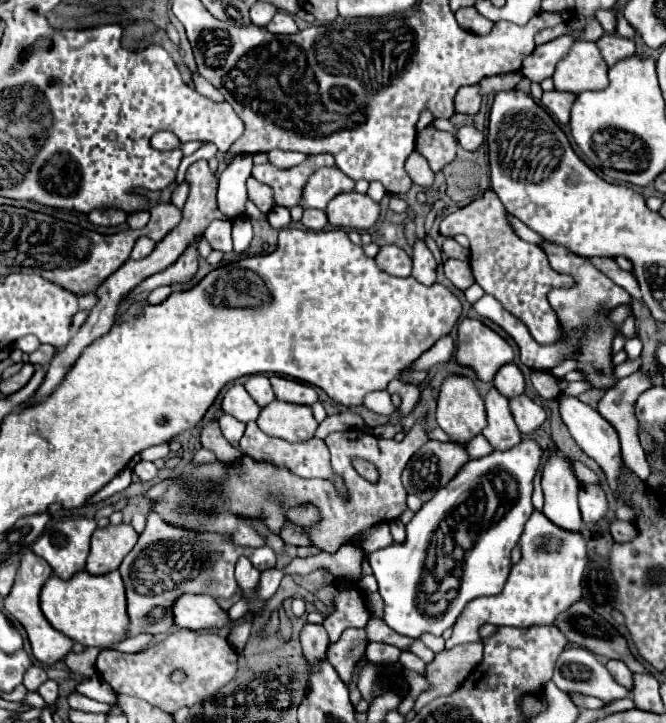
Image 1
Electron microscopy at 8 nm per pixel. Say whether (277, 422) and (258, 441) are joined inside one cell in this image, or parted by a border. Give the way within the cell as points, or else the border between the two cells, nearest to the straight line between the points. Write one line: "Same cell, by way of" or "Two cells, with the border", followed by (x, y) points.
Two cells, with the border (256, 421), (259, 428), (265, 434), (282, 438), (287, 442), (304, 442), (314, 437)

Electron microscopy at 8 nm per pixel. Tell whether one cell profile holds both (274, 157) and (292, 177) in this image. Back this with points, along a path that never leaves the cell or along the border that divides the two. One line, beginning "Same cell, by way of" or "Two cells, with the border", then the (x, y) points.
Two cells, with the border (268, 161), (277, 168), (287, 169), (294, 168), (295, 166), (302, 164), (308, 157)

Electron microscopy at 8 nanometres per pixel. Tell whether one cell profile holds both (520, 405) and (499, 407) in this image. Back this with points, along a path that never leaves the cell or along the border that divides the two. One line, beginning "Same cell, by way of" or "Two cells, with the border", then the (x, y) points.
Two cells, with the border (509, 399), (509, 408), (511, 414), (513, 414), (515, 424), (517, 424), (517, 428), (519, 428), (523, 436)

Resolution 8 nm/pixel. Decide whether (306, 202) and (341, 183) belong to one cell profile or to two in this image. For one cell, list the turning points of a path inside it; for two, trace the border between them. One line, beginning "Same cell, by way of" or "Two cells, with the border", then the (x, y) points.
Same cell, by way of (325, 197)

